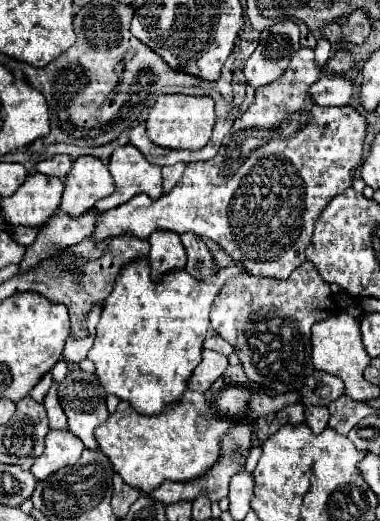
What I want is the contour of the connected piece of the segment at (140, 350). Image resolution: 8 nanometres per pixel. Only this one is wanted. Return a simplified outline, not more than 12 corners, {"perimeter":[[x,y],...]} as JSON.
{"perimeter":[[238,266],[122,268],[88,358],[144,416],[186,392]]}

